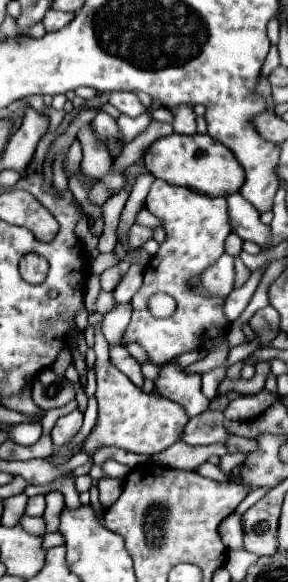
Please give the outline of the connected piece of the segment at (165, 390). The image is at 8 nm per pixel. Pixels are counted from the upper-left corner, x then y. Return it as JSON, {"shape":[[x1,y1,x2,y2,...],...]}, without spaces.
{"shape":[[164,365,156,381,156,389,166,399,180,403,190,417,208,409,208,399,200,391,200,375,186,375,176,365]]}

